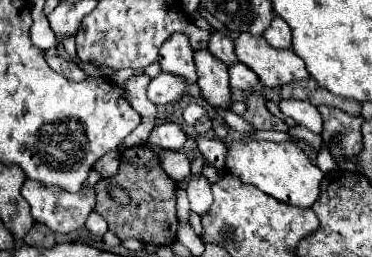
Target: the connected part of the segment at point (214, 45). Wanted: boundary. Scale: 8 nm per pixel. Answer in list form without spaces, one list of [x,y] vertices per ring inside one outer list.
[[[217,29],[209,35],[209,51],[221,61],[225,61],[227,65],[237,61],[237,57],[233,55],[233,39],[227,33],[221,33]]]

